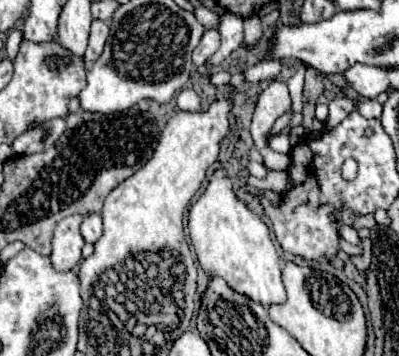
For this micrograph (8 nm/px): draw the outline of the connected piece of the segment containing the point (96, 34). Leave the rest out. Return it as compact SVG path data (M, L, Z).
M92 20L92 30L90 30L90 40L88 40L88 48L86 48L86 54L84 54L84 60L86 60L86 68L92 68L92 64L98 60L102 48L104 48L104 42L108 38L108 22L104 20Z

